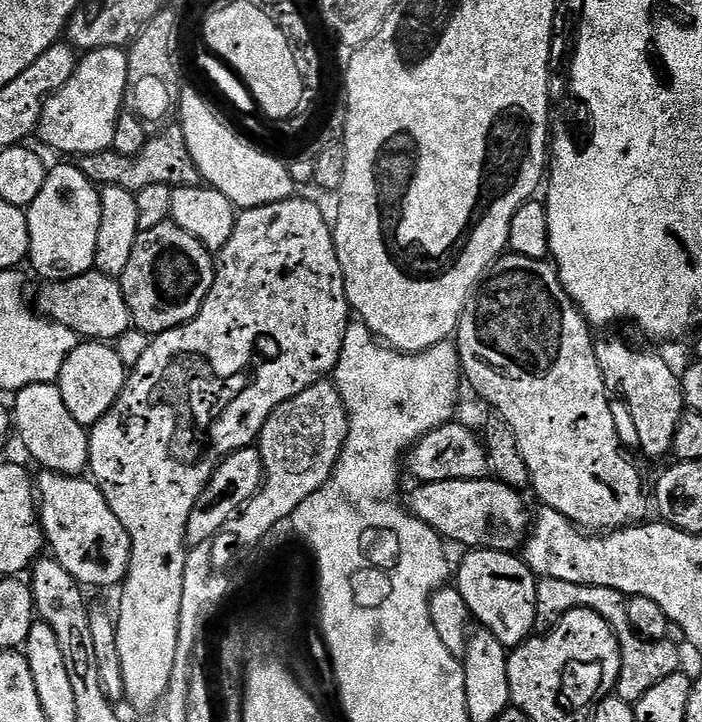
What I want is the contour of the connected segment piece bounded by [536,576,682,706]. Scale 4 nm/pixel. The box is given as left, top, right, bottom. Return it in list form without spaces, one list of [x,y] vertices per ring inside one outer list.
[[[553,576],[537,579],[536,582],[537,629],[544,630],[549,626],[554,626],[570,610],[587,605],[589,602],[596,602],[592,600],[604,600],[602,611],[606,622],[612,627],[616,637],[620,639],[621,649],[626,650],[626,658],[620,667],[618,682],[614,689],[615,695],[625,700],[627,704],[635,706],[642,698],[642,694],[646,694],[646,690],[658,686],[658,682],[662,682],[662,678],[670,678],[670,674],[681,671],[681,649],[666,638],[646,640],[643,636],[638,635],[630,626],[630,618],[626,618],[627,599],[618,590],[606,586],[582,586],[574,582],[562,582]]]

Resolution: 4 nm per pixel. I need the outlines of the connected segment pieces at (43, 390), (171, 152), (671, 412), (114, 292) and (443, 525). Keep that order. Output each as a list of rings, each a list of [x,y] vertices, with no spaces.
[[[35,384],[15,393],[10,415],[15,435],[20,435],[24,448],[37,460],[41,469],[61,472],[64,476],[80,476],[88,467],[89,429],[74,422],[74,414],[66,410],[62,394],[56,384]]]
[[[172,126],[157,136],[155,133],[136,156],[123,156],[111,150],[95,152],[89,156],[79,157],[78,166],[82,174],[86,174],[86,178],[97,186],[113,184],[135,193],[155,184],[185,188],[200,184],[202,180],[198,166],[194,166],[194,158],[190,158],[190,146],[186,146],[186,134],[179,126]]]
[[[624,340],[595,341],[598,366],[602,370],[602,378],[606,382],[609,393],[616,394],[620,388],[620,396],[628,407],[628,416],[632,419],[632,428],[636,431],[636,440],[640,448],[656,460],[659,456],[668,456],[674,442],[674,430],[678,430],[678,422],[684,417],[686,405],[684,403],[684,385],[678,372],[675,372],[656,352],[647,352],[644,348],[628,348]]]
[[[91,271],[69,280],[53,280],[43,285],[34,304],[49,320],[57,320],[62,326],[70,326],[82,338],[92,342],[116,342],[127,328],[133,327],[126,298],[119,283],[113,277]]]
[[[495,478],[482,480],[447,480],[417,483],[406,499],[406,507],[445,541],[465,544],[468,550],[489,548],[495,552],[515,553],[523,549],[530,531],[530,512],[524,509],[519,491]]]

